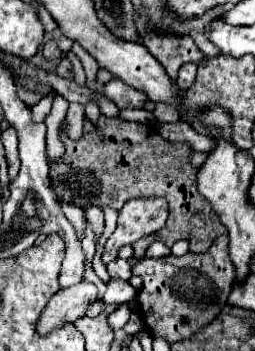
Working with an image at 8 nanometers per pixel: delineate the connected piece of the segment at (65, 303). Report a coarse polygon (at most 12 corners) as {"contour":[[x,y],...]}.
{"contour":[[88,282],[62,288],[42,312],[38,332],[48,334],[86,316],[98,300]]}

